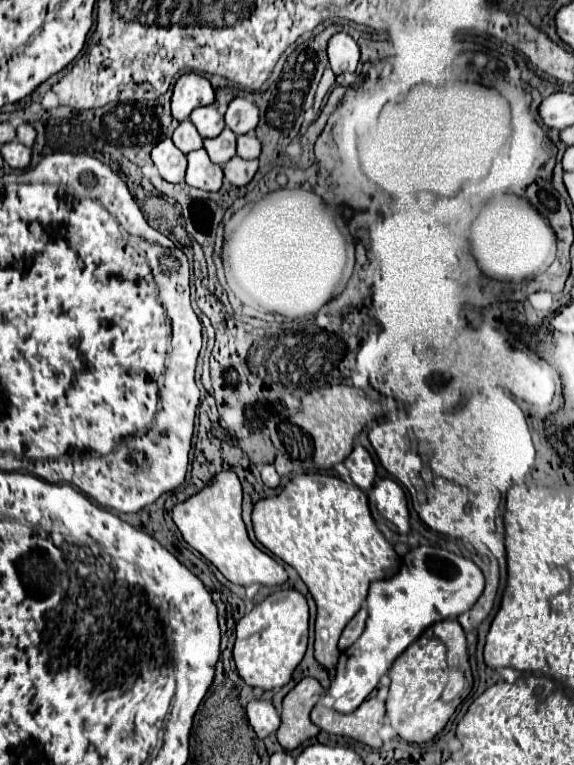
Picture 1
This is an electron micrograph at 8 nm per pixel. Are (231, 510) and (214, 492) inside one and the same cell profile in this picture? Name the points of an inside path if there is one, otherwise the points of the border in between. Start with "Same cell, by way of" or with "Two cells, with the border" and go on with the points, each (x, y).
Same cell, by way of (220, 504)

